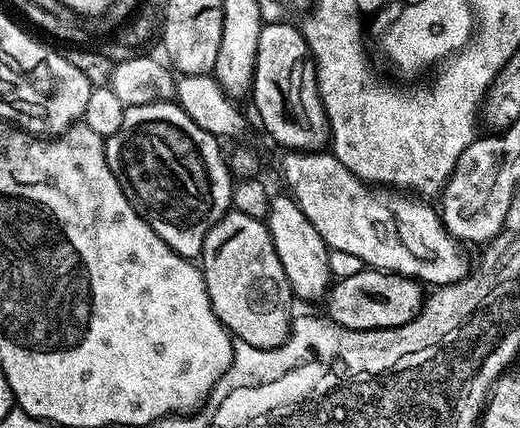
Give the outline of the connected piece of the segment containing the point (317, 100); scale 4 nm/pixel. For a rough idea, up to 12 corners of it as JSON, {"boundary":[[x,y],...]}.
{"boundary":[[302,30],[259,33],[251,100],[289,151],[321,151],[329,117]]}

